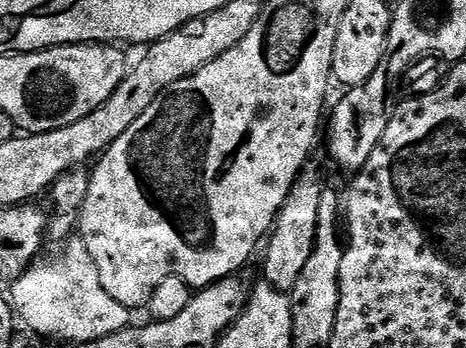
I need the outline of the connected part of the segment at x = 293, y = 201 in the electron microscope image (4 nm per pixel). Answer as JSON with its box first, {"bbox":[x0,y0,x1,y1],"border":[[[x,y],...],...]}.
{"bbox":[264,169,325,293],"border":[[[306,169],[300,175],[292,191],[288,194],[288,200],[284,203],[279,215],[276,216],[276,225],[270,232],[270,238],[267,240],[266,248],[268,252],[264,255],[264,279],[267,286],[275,287],[277,291],[285,293],[291,292],[296,286],[298,277],[302,269],[306,269],[306,261],[310,261],[310,253],[316,244],[316,227],[320,223],[320,205],[325,198],[324,187],[320,184],[320,175],[313,169]]]}

